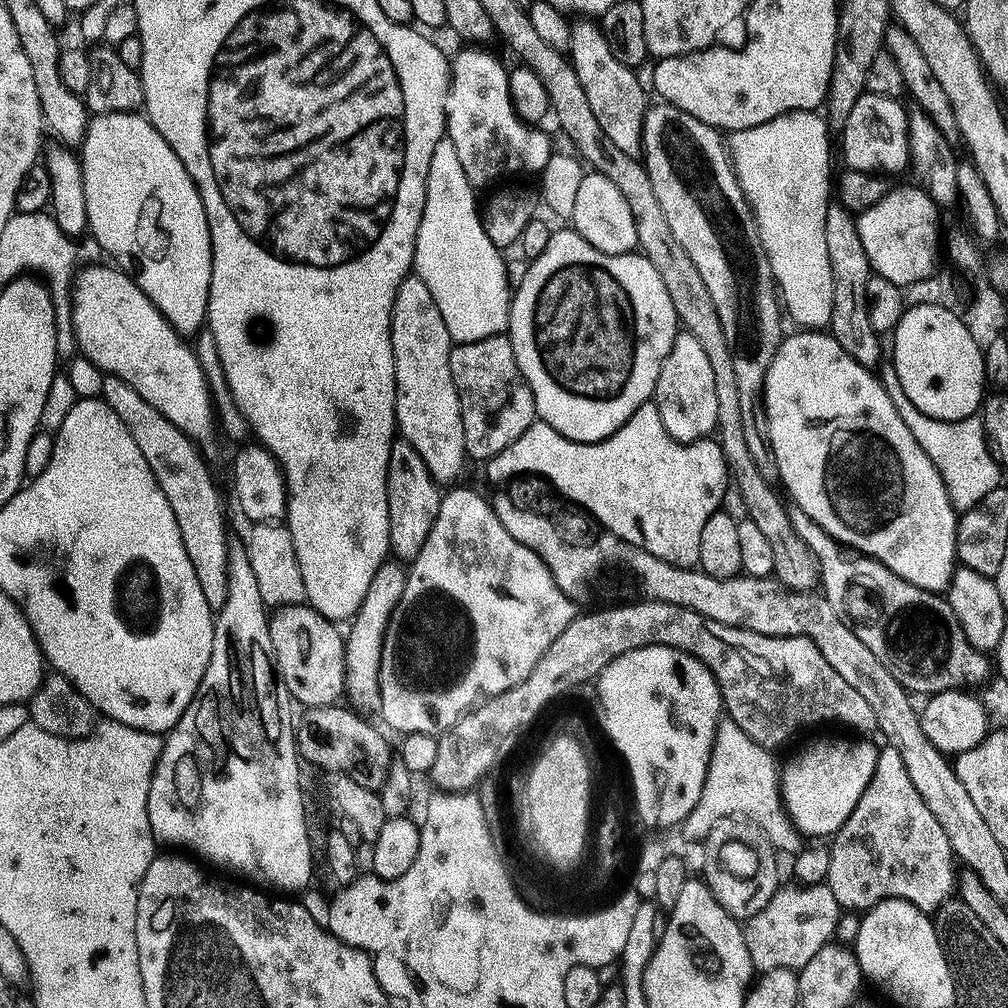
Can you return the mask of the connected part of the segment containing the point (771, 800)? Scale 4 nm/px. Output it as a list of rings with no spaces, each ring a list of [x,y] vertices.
[[[727,718],[721,719],[702,798],[682,825],[685,838],[707,841],[714,826],[718,826],[723,820],[739,818],[760,825],[777,853],[803,852],[806,840],[784,810],[784,795],[780,793],[781,769],[778,764],[776,768],[776,760],[772,756],[775,755],[769,749],[758,746],[758,742],[754,742],[754,738],[750,738],[750,734],[742,730],[742,726]]]

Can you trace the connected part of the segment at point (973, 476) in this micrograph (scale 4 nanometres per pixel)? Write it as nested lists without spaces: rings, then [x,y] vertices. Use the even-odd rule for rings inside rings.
[[[884,366],[879,369],[878,375],[884,388],[890,394],[894,406],[902,414],[902,422],[910,426],[910,434],[930,454],[930,462],[942,474],[946,484],[946,490],[950,494],[952,504],[956,507],[957,513],[963,514],[978,506],[984,498],[997,488],[1001,487],[1000,468],[996,465],[996,460],[992,457],[992,452],[988,449],[990,440],[984,435],[984,424],[980,418],[963,420],[947,424],[938,422],[918,410],[910,398],[906,398],[906,390],[902,390],[902,382],[898,382],[896,369],[891,366]]]

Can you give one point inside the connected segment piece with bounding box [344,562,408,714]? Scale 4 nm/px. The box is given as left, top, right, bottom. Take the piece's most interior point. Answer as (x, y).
(364, 646)

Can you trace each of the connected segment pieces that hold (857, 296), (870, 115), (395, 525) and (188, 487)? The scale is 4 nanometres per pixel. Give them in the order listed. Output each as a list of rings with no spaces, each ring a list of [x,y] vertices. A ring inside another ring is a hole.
[[[833,250],[828,255],[834,277],[834,312],[830,322],[830,332],[835,340],[852,358],[864,368],[877,369],[881,365],[882,342],[880,334],[870,323],[866,289],[873,276],[869,258],[861,250],[839,252]]]
[[[871,94],[862,96],[842,129],[845,165],[873,174],[908,172],[912,162],[908,118],[909,109],[899,100],[878,98]]]
[[[397,446],[392,450],[388,471],[388,493],[390,494],[390,542],[391,555],[400,562],[411,562],[418,558],[434,522],[442,507],[442,488],[430,474],[426,462],[418,450],[407,446]]]
[[[104,376],[104,403],[122,418],[122,426],[130,430],[130,438],[138,442],[138,450],[142,450],[146,462],[150,462],[150,470],[154,470],[154,478],[158,478],[158,486],[162,486],[162,494],[166,494],[166,502],[170,502],[170,510],[174,510],[174,518],[178,522],[178,530],[182,530],[182,542],[186,546],[186,554],[194,566],[194,574],[198,574],[198,586],[202,586],[202,594],[206,594],[206,602],[212,607],[213,613],[219,614],[229,607],[228,595],[234,592],[234,585],[228,580],[228,520],[224,517],[224,504],[220,501],[220,492],[212,481],[209,461],[205,460],[197,445],[170,418],[162,418],[142,394],[135,392],[126,382],[113,376]]]

